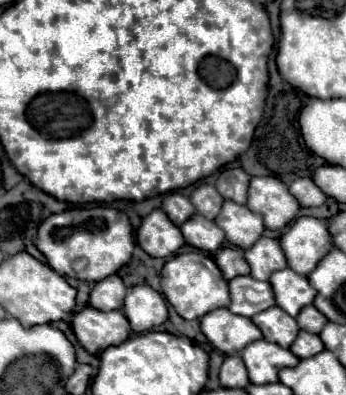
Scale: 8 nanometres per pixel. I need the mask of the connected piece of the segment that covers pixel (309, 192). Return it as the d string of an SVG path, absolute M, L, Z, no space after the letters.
M299 177L289 185L289 191L297 197L297 201L303 207L319 207L325 203L325 193L321 193L321 189L317 189L317 185L313 183L311 177Z

